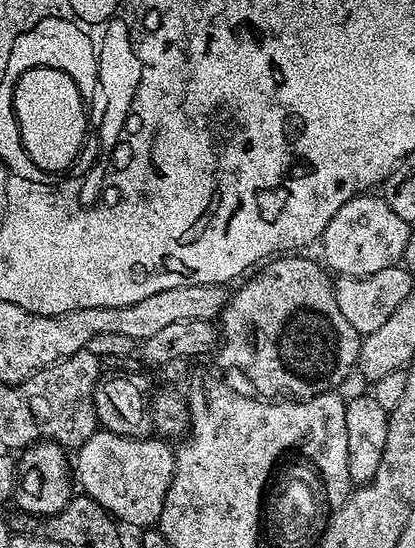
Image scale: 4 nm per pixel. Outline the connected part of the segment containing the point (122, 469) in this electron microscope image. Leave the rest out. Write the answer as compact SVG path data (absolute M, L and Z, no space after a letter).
M97 430L86 442L74 452L74 476L82 487L83 495L98 502L108 515L121 525L129 524L132 528L148 530L159 521L162 506L166 502L166 494L170 490L172 475L176 469L176 454L173 445L164 438L137 438L119 436L113 432Z

